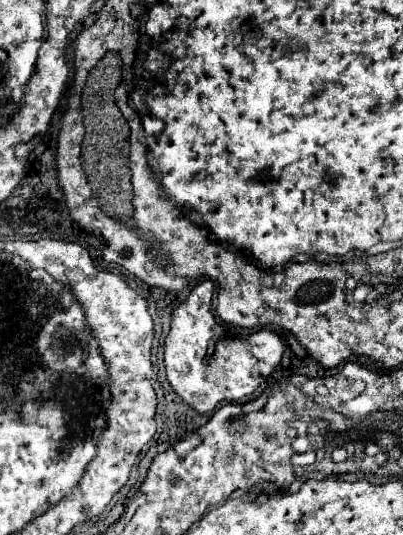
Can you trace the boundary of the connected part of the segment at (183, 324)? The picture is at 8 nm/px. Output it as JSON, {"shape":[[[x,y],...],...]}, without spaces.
{"shape":[[[198,283],[184,303],[172,311],[172,329],[164,341],[166,375],[174,391],[198,413],[210,413],[220,403],[240,401],[252,395],[262,379],[266,379],[280,363],[284,343],[270,329],[252,331],[242,339],[222,341],[224,327],[214,319],[210,305],[214,295],[214,283]]]}

